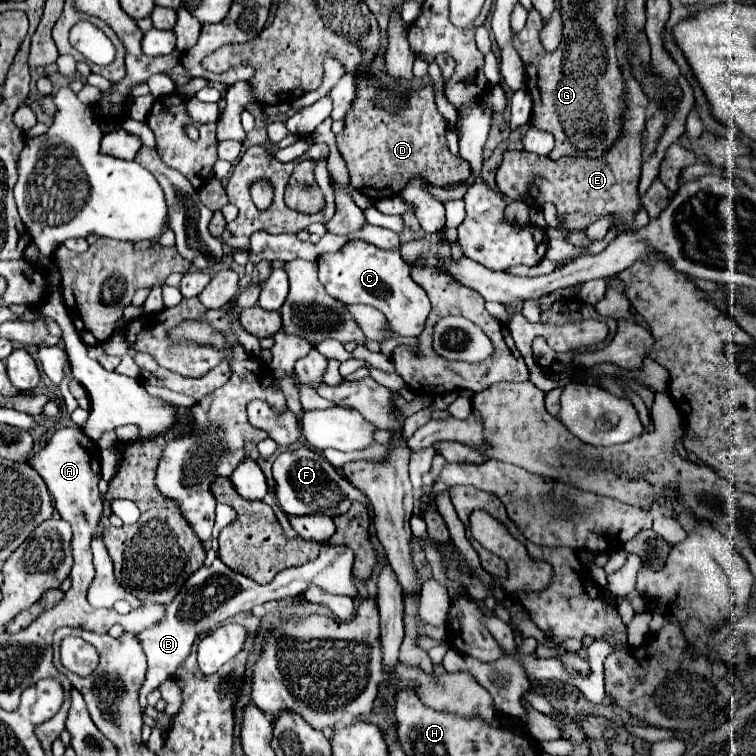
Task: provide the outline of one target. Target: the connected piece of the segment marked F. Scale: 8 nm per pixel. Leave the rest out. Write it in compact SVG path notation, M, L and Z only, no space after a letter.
M297 448L287 450L277 456L273 462L273 478L275 478L275 496L289 516L307 516L307 514L323 514L323 516L339 516L349 510L349 506L361 498L361 492L347 482L337 468L333 468L319 450L313 448Z

